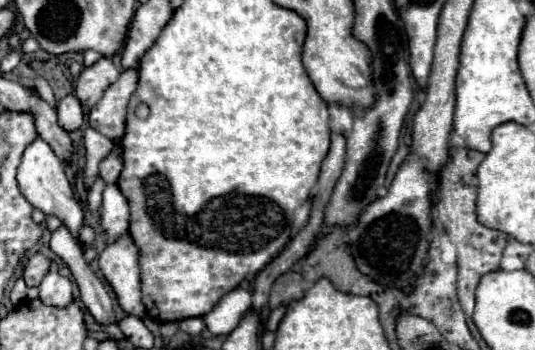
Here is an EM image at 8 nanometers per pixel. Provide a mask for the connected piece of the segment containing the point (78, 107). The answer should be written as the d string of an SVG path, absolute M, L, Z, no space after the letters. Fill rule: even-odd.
M66 95L64 99L60 99L56 111L58 111L58 123L66 131L76 131L76 129L82 127L84 109L82 109L82 103L78 101L76 95Z

